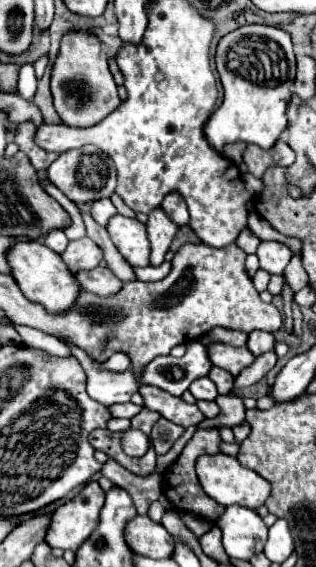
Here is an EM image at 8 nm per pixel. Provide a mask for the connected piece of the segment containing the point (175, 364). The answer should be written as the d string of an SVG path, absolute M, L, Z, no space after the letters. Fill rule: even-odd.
M193 340L187 344L187 352L181 358L159 356L147 364L141 382L153 384L173 396L181 396L195 378L203 378L213 368L213 362L207 356L207 348Z

